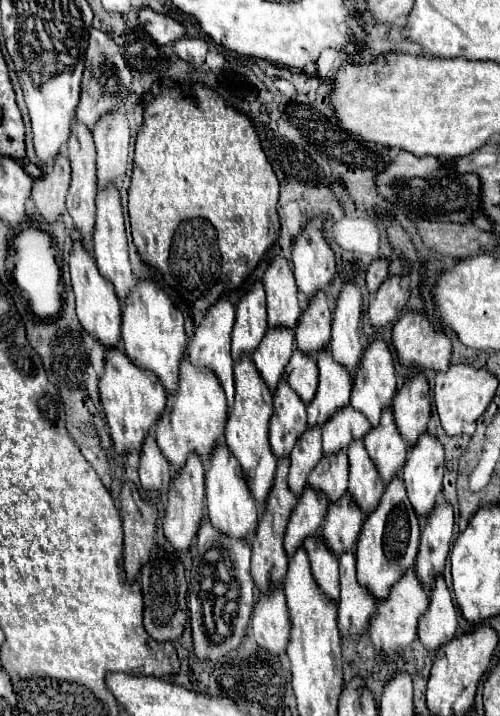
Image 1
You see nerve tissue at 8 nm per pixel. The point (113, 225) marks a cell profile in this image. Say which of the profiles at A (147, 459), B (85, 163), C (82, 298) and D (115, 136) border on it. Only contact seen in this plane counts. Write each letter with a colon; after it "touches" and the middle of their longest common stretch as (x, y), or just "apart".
A: apart
B: touches (94, 217)
C: touches (106, 277)
D: touches (108, 183)

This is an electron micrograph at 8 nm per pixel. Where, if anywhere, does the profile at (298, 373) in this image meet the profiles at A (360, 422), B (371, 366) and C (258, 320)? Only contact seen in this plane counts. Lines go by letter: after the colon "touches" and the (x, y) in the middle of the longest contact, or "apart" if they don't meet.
A: apart
B: apart
C: apart

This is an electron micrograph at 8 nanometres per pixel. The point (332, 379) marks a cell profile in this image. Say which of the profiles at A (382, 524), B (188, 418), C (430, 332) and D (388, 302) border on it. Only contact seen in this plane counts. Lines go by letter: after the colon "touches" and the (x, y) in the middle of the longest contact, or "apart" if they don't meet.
A: apart
B: apart
C: apart
D: apart

